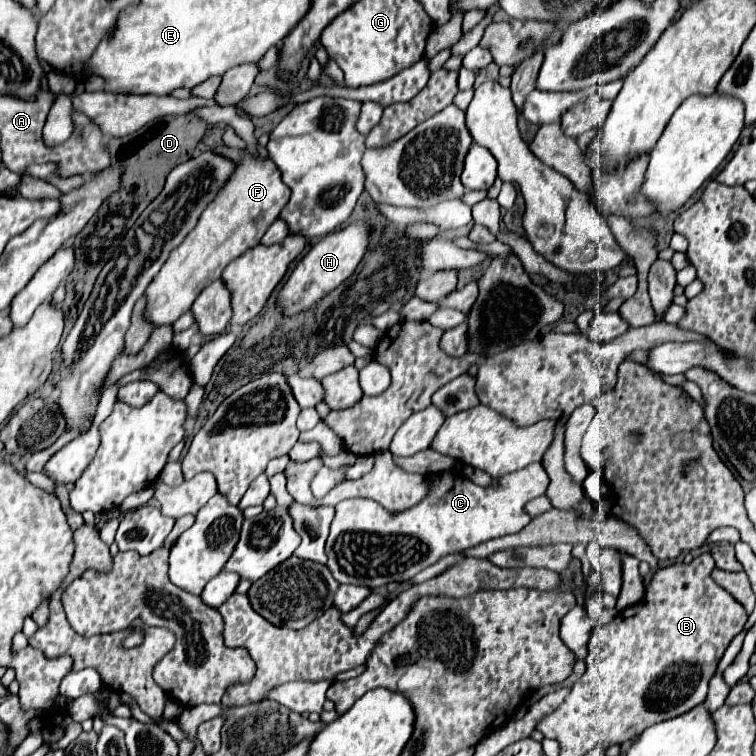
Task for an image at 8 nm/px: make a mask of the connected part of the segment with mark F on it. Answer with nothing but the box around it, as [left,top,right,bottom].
[147,154,291,326]

